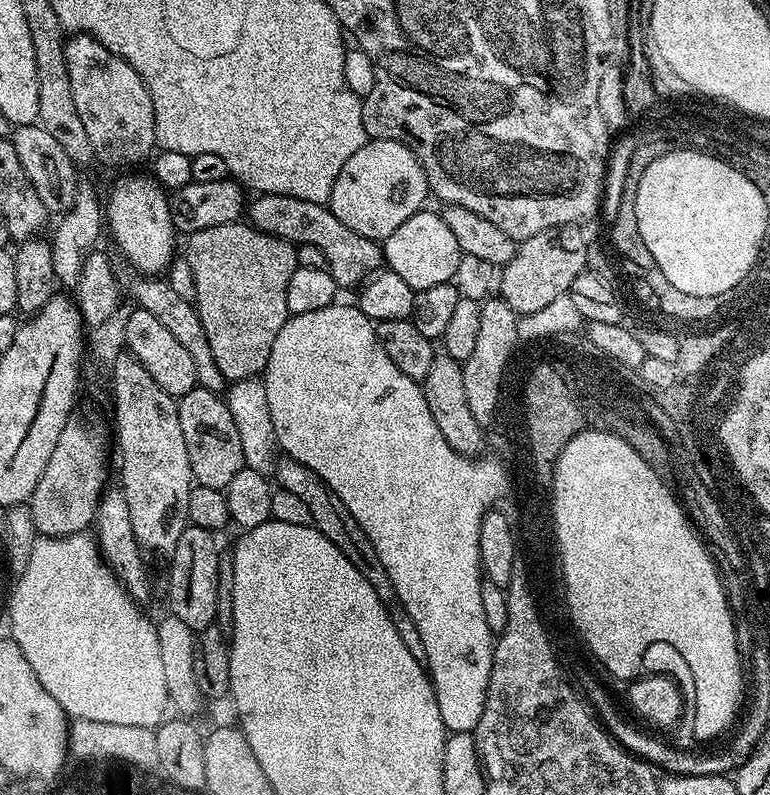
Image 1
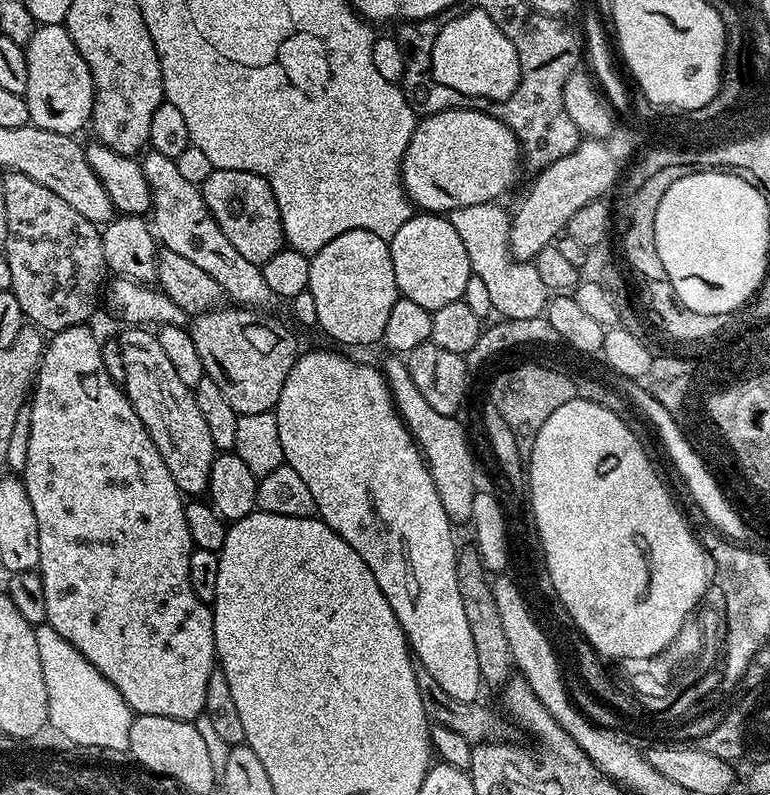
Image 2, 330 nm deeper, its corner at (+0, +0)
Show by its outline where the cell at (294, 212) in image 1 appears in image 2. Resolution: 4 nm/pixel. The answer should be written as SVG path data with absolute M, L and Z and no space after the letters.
M217 168L202 186L204 201L222 234L230 238L230 246L246 258L246 262L254 262L263 266L267 260L274 258L280 249L285 247L284 227L278 210L278 202L270 190L270 186L258 174L239 172Z

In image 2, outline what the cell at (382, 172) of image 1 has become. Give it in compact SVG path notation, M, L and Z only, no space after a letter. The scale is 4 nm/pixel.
M451 108L445 112L436 112L432 116L425 116L417 123L414 134L410 138L410 146L406 146L404 161L400 164L400 181L404 183L404 195L412 201L417 209L423 210L428 214L450 214L456 208L465 208L475 204L490 204L499 201L499 196L515 182L516 171L519 168L522 168L520 142L516 139L515 134L497 116L492 115L491 111L479 112L473 108Z

